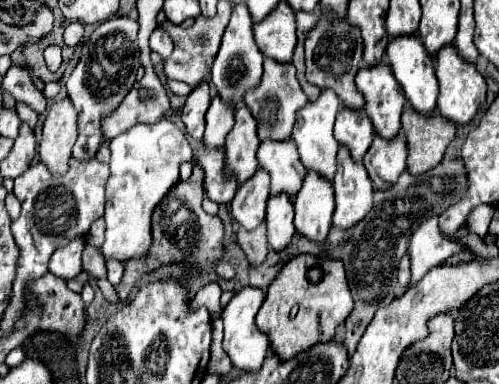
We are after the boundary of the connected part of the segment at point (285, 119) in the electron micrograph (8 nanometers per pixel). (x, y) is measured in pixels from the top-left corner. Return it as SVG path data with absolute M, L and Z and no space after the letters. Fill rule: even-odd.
M265 59L261 83L257 87L253 87L253 91L249 91L249 95L245 95L245 105L251 109L253 117L257 119L257 131L259 131L261 141L265 141L269 137L279 139L279 141L289 139L297 109L301 109L305 103L307 103L307 97L295 77L293 63L277 63L275 59Z

